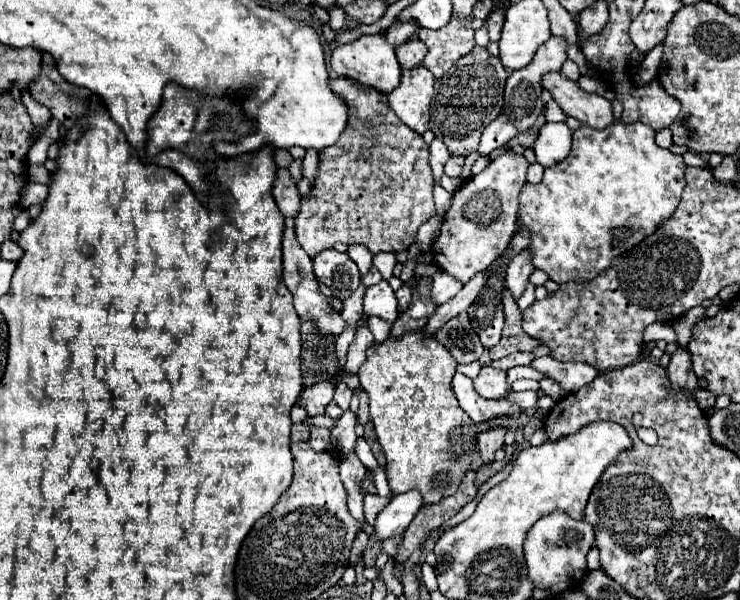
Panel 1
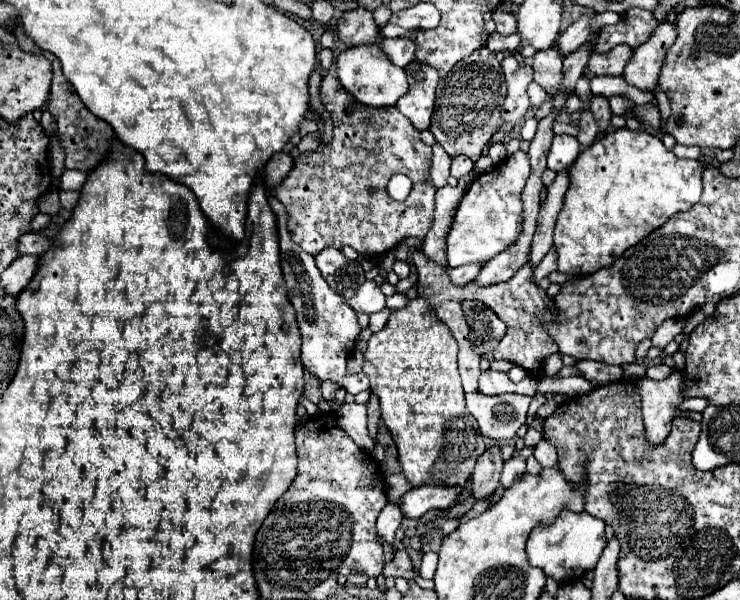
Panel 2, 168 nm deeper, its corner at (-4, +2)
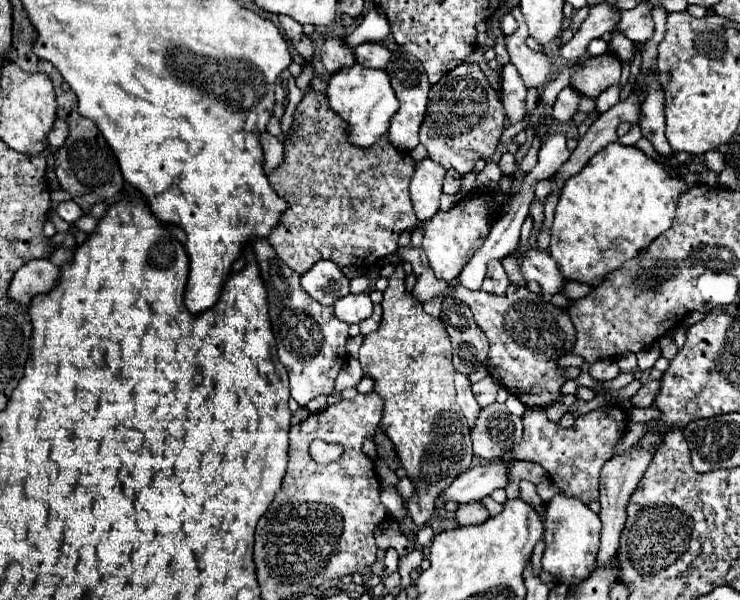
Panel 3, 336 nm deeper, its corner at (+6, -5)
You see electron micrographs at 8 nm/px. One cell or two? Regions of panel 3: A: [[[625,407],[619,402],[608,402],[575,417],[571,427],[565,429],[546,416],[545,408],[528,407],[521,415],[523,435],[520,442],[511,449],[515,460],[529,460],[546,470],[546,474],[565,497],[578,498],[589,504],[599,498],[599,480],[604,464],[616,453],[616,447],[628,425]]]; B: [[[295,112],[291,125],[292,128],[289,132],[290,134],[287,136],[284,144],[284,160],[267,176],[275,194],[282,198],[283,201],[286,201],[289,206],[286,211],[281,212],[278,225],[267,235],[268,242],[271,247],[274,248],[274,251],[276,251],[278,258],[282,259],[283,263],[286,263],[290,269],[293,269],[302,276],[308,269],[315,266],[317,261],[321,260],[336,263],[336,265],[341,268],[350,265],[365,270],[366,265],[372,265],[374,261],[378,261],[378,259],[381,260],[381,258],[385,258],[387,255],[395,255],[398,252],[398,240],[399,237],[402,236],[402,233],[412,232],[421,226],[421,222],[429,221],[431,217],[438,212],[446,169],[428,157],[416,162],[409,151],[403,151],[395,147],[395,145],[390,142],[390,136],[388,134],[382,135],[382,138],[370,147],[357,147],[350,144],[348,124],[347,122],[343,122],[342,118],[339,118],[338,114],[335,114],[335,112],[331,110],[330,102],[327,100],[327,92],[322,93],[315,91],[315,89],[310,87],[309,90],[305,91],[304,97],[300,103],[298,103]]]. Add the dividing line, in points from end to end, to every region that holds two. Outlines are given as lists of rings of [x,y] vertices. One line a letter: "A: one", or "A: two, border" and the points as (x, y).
A: one
B: two, border (417, 162), (408, 185), (408, 194), (415, 217), (420, 222)

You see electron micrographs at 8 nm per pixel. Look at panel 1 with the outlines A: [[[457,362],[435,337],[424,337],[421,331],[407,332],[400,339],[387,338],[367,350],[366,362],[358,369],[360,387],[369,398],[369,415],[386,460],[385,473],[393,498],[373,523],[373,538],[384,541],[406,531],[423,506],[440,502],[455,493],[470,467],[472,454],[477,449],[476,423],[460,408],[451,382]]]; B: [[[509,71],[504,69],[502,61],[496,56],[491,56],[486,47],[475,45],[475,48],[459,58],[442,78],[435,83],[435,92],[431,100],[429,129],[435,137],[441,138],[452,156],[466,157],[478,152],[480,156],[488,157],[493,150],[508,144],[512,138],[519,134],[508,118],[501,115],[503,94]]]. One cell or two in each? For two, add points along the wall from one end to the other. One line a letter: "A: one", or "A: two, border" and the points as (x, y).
A: two, border (393, 495), (414, 489), (420, 495), (423, 504)
B: two, border (500, 115), (481, 131), (477, 151)

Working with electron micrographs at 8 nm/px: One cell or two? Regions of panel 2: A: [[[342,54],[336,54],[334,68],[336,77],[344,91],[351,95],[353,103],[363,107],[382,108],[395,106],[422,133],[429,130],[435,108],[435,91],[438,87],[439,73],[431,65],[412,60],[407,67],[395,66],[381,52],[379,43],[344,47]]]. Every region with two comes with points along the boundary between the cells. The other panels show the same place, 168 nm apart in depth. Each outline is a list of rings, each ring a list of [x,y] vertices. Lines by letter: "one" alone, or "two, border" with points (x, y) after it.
A: two, border (404, 69), (408, 89), (395, 105)

